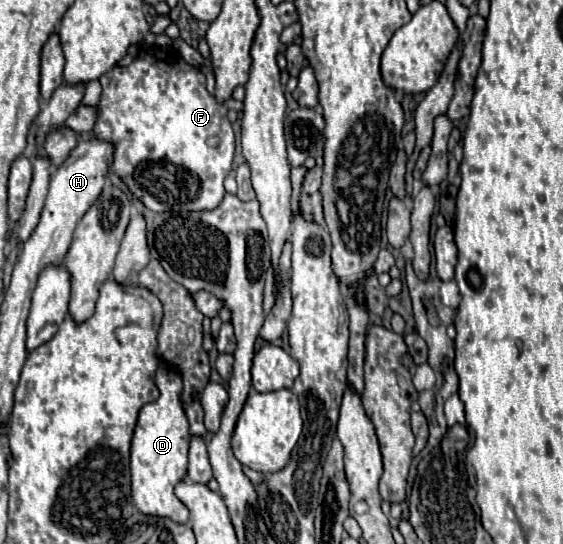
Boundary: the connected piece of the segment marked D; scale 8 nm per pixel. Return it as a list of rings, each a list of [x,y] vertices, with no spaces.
[[[159,362],[155,384],[159,388],[159,398],[145,408],[141,408],[135,434],[131,440],[131,494],[135,506],[143,514],[167,516],[175,522],[187,522],[189,510],[175,496],[173,488],[187,474],[187,450],[189,450],[189,422],[181,400],[181,372],[171,364]]]

